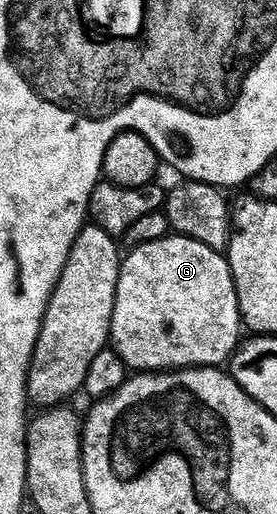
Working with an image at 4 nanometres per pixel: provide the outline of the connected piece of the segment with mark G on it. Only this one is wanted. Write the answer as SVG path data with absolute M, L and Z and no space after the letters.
M178 235L134 246L130 252L119 266L110 339L128 370L158 373L226 366L241 344L237 287L226 256Z

